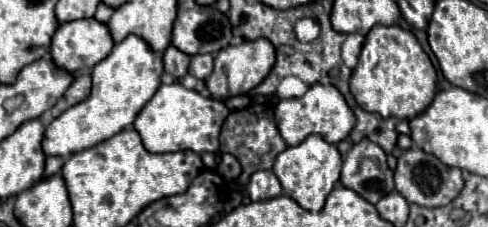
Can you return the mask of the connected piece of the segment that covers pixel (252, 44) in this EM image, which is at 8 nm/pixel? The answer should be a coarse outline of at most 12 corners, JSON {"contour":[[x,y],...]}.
{"contour":[[269,41],[229,45],[205,79],[213,99],[249,93],[275,63]]}

